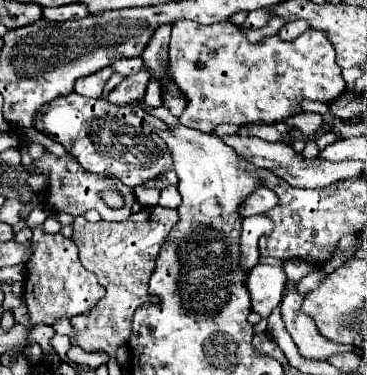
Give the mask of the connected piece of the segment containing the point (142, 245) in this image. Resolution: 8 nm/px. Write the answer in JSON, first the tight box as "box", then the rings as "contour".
{"box":[71,206,179,354],"contour":[[[147,206],[139,212],[131,214],[123,222],[89,222],[85,216],[77,216],[73,220],[73,240],[79,248],[81,264],[91,270],[99,284],[107,290],[101,302],[97,302],[95,310],[81,314],[79,318],[71,320],[73,328],[77,330],[75,344],[79,344],[87,352],[103,350],[107,354],[115,354],[115,350],[127,342],[131,334],[131,316],[133,312],[149,300],[147,282],[155,268],[155,256],[159,254],[161,244],[165,242],[169,230],[179,220],[176,209],[163,206]]]}

